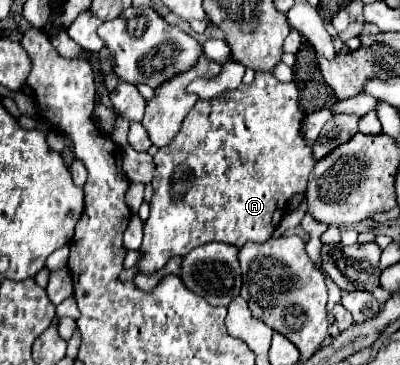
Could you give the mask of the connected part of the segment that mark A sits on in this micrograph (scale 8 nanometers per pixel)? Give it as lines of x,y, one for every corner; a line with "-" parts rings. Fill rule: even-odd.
258,72
252,84
241,84
238,90
216,100
198,100
182,122
182,132
172,144
154,154
154,196
150,200
150,218
144,222
140,272
156,272
170,258
188,254
208,242
228,242
236,248
242,248
248,240
256,244
268,242
286,213
288,198
306,190
308,176
314,168
312,152
300,130
302,118
296,84
278,82
272,72

